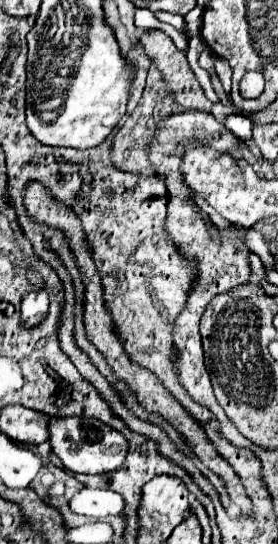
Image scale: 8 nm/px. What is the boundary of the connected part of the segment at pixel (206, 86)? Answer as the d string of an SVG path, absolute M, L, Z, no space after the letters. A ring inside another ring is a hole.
M195 36L193 38L191 38L190 42L189 42L189 45L188 45L188 49L187 49L187 59L188 59L188 62L189 62L189 65L191 67L191 69L193 70L193 72L195 73L200 85L203 87L203 90L206 94L206 96L208 97L208 99L213 103L213 104L216 104L218 102L220 102L218 96L216 95L213 87L212 87L212 84L210 82L210 76L209 76L209 73L205 70L205 69L202 69L199 65L198 65L198 62L196 59L194 59L194 49L189 49L189 46L194 46L194 40L202 40L201 36Z

